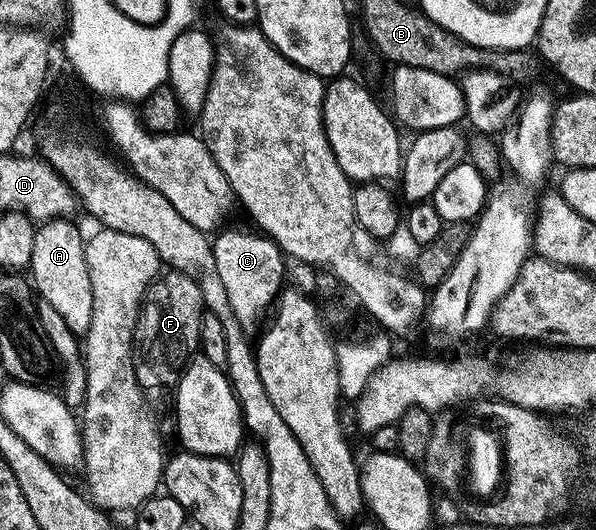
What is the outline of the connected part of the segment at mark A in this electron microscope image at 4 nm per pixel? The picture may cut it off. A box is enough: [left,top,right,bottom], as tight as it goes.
[31,218,95,338]

